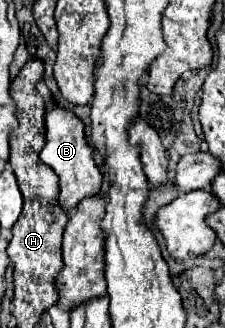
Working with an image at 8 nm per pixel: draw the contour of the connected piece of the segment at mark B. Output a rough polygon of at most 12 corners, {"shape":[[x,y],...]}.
{"shape":[[47,110],[39,158],[59,176],[61,210],[101,194],[83,122]]}

